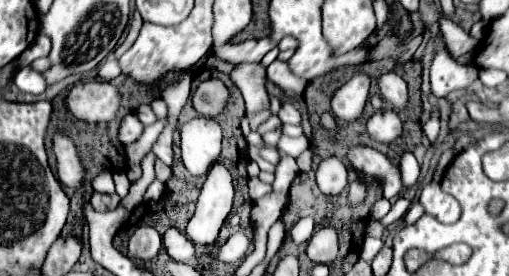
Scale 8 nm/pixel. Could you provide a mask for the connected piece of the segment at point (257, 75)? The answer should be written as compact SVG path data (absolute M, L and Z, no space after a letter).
M260 63L238 65L230 73L230 79L240 87L248 113L254 115L254 113L270 109L270 99L264 87L264 67Z

